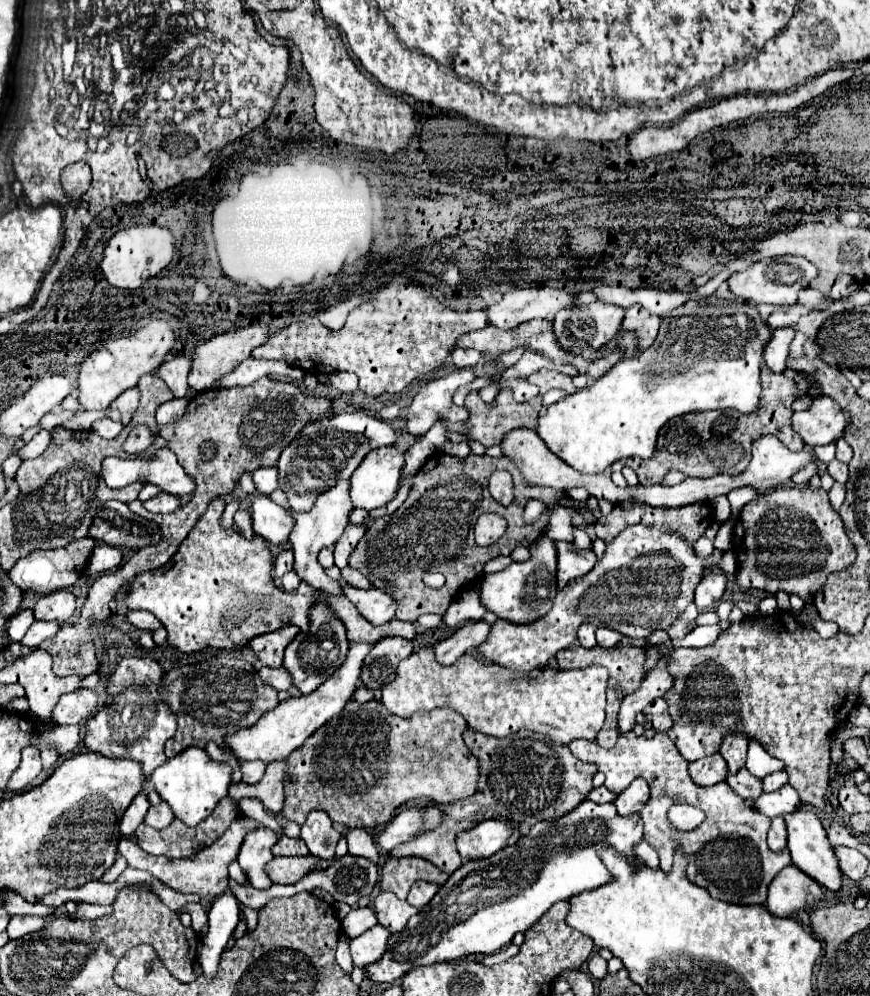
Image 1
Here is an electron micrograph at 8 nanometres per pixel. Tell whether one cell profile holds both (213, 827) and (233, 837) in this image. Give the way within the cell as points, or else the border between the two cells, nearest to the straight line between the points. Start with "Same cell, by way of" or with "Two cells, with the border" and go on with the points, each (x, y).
Two cells, with the border (202, 848), (208, 847), (211, 843), (213, 843), (214, 840), (217, 840), (230, 827), (230, 824), (240, 816)

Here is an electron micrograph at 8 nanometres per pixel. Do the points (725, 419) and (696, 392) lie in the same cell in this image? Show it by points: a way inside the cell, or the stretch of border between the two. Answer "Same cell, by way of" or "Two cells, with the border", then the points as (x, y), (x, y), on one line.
Two cells, with the border (669, 421), (673, 417), (697, 411), (736, 409), (741, 413), (750, 413), (757, 408), (759, 398)

